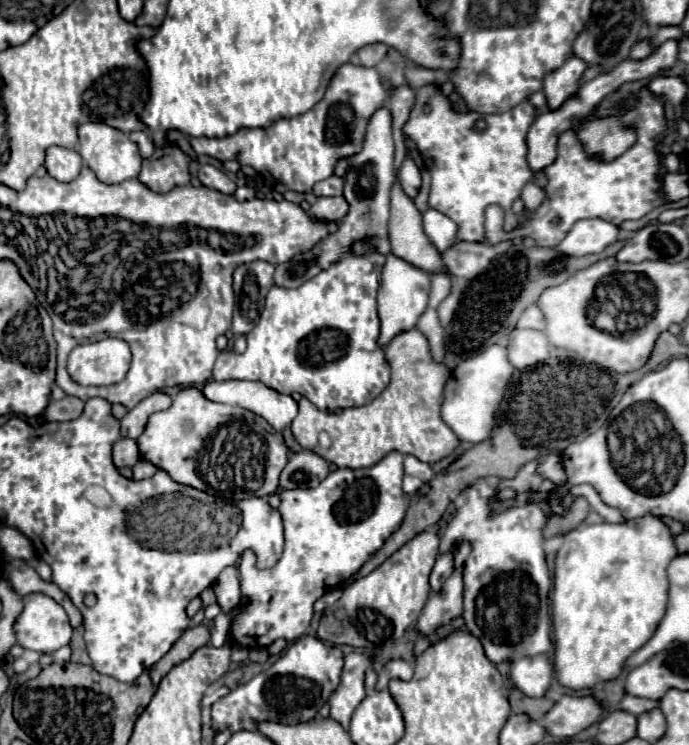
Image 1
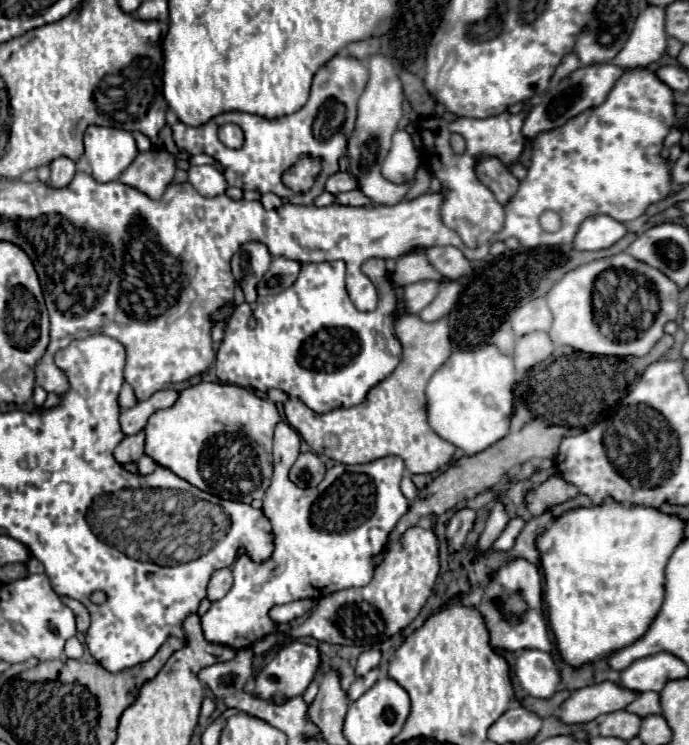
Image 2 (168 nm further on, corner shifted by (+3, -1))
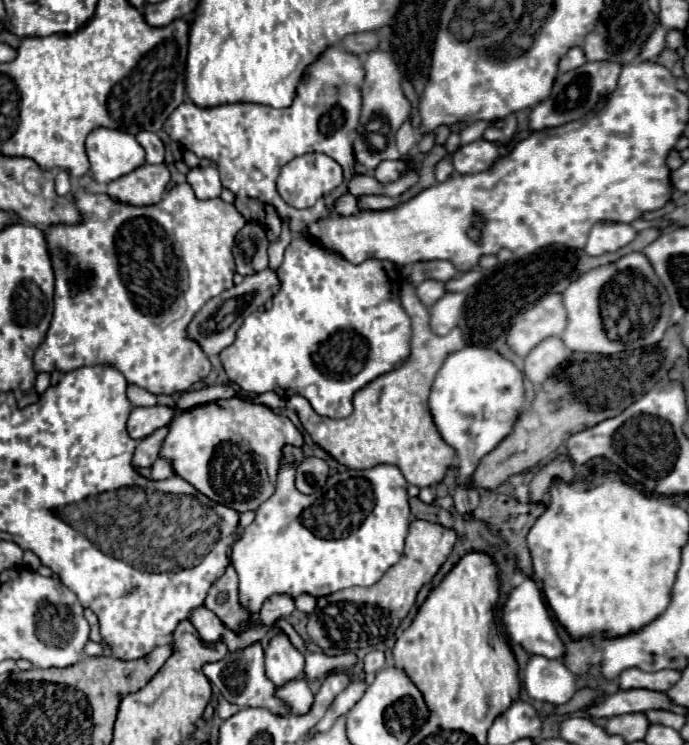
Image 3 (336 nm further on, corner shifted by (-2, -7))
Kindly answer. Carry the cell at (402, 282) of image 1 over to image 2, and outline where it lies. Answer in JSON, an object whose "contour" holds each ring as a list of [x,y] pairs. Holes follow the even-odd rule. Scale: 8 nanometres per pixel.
{"contour":[[[422,280],[422,282],[414,282],[414,284],[406,284],[402,288],[402,292],[404,292],[402,314],[418,314],[432,302],[432,298],[436,298],[436,282]]]}

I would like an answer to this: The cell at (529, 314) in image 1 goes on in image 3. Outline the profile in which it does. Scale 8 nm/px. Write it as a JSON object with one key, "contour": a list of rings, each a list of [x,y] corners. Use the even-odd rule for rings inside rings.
{"contour":[[[547,294],[513,320],[507,332],[507,344],[517,356],[525,358],[541,340],[561,336],[565,326],[567,312],[563,308],[561,294]]]}

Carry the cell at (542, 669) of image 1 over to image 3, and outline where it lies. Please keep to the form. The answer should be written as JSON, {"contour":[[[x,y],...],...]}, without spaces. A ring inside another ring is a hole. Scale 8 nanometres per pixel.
{"contour":[[[531,656],[523,678],[525,690],[533,700],[565,704],[575,694],[575,678],[559,660]]]}

